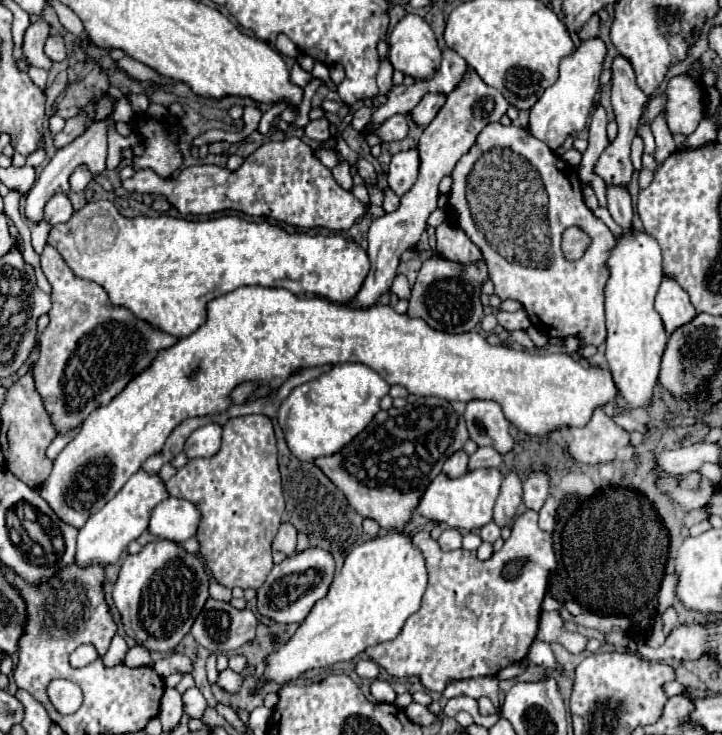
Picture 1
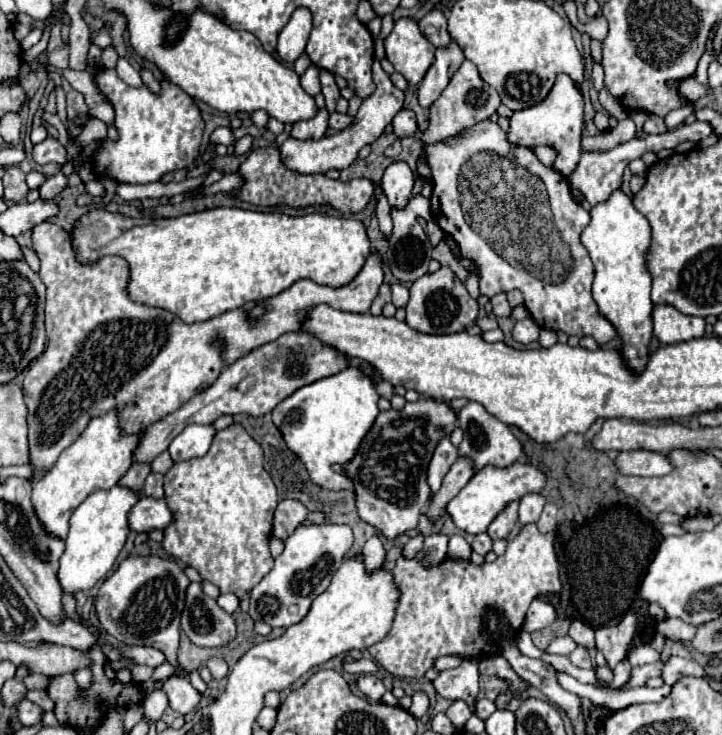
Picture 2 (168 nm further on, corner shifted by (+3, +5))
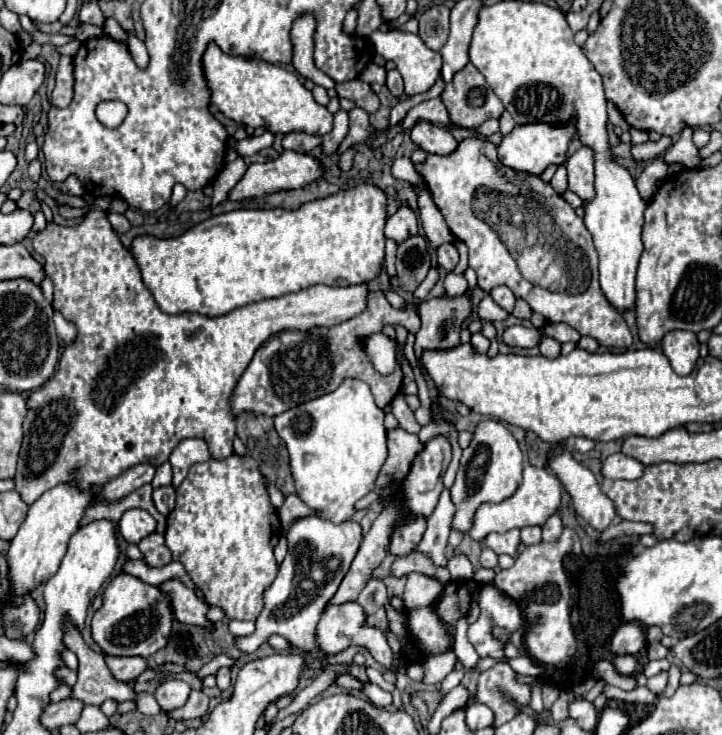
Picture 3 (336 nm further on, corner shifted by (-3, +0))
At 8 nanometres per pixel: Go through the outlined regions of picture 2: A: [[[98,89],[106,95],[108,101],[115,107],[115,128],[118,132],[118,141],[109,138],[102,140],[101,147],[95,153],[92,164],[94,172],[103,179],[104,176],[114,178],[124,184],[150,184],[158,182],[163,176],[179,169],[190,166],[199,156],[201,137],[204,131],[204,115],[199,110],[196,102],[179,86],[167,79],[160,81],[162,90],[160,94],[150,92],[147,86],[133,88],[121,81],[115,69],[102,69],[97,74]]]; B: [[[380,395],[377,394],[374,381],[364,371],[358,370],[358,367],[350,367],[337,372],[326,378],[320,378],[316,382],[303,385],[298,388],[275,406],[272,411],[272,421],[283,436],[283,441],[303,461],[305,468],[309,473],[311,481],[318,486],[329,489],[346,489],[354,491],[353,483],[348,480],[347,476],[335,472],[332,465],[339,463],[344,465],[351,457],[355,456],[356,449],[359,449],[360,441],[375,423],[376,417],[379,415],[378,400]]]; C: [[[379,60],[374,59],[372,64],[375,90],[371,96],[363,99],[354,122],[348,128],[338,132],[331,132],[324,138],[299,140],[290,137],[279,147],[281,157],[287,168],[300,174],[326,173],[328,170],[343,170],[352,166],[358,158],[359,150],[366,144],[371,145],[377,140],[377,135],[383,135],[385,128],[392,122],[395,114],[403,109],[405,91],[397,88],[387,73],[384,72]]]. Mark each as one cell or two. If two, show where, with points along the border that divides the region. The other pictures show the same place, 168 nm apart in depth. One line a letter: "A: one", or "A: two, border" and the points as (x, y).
A: one
B: one
C: one

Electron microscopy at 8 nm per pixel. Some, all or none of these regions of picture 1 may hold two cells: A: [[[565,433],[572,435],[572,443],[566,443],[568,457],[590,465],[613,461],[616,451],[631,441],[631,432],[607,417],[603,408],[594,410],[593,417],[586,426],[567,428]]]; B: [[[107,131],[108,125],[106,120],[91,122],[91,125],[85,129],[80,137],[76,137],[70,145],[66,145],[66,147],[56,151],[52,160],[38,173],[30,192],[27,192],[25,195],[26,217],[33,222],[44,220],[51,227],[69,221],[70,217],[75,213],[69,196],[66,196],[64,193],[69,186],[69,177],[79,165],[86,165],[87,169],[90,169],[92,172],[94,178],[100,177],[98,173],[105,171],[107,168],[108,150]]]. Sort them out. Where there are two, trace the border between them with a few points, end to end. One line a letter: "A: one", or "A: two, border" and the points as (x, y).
A: one
B: two, border (63, 193), (58, 192), (45, 204), (42, 210), (43, 219)

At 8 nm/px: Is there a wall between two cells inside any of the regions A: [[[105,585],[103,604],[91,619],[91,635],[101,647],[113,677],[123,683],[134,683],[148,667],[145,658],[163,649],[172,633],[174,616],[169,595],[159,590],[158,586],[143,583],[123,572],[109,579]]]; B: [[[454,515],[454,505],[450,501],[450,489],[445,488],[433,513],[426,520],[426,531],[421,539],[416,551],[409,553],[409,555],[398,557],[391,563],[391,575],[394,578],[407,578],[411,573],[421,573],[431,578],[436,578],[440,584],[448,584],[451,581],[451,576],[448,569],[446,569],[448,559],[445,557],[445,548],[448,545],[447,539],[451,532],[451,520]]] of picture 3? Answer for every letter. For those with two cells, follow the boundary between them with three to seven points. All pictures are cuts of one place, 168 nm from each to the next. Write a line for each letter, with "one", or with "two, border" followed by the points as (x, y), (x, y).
A: two, border (105, 656), (137, 655), (144, 658)
B: two, border (416, 551), (422, 552), (438, 567), (445, 568)

